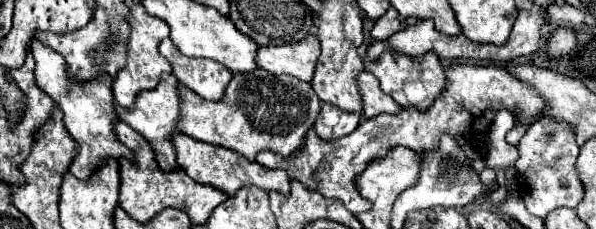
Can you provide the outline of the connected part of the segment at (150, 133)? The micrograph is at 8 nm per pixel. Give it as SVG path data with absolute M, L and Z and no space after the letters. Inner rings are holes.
M163 73L155 91L141 91L137 95L133 109L123 109L115 103L115 111L117 111L119 119L125 121L127 125L131 125L135 131L139 131L145 137L145 141L153 147L155 159L163 171L171 171L173 167L177 167L175 151L171 145L171 135L177 133L175 125L177 125L177 117L179 117L179 89L177 89L177 85L179 83L173 73Z

